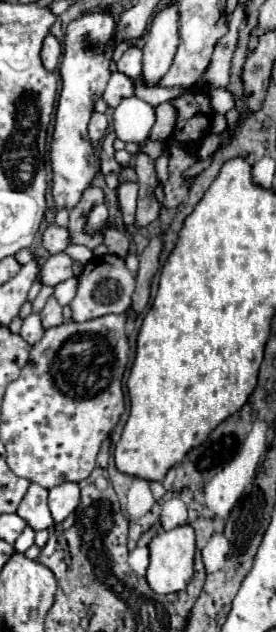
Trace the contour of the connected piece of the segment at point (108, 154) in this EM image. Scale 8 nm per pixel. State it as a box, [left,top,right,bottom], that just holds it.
[100,131,120,175]

